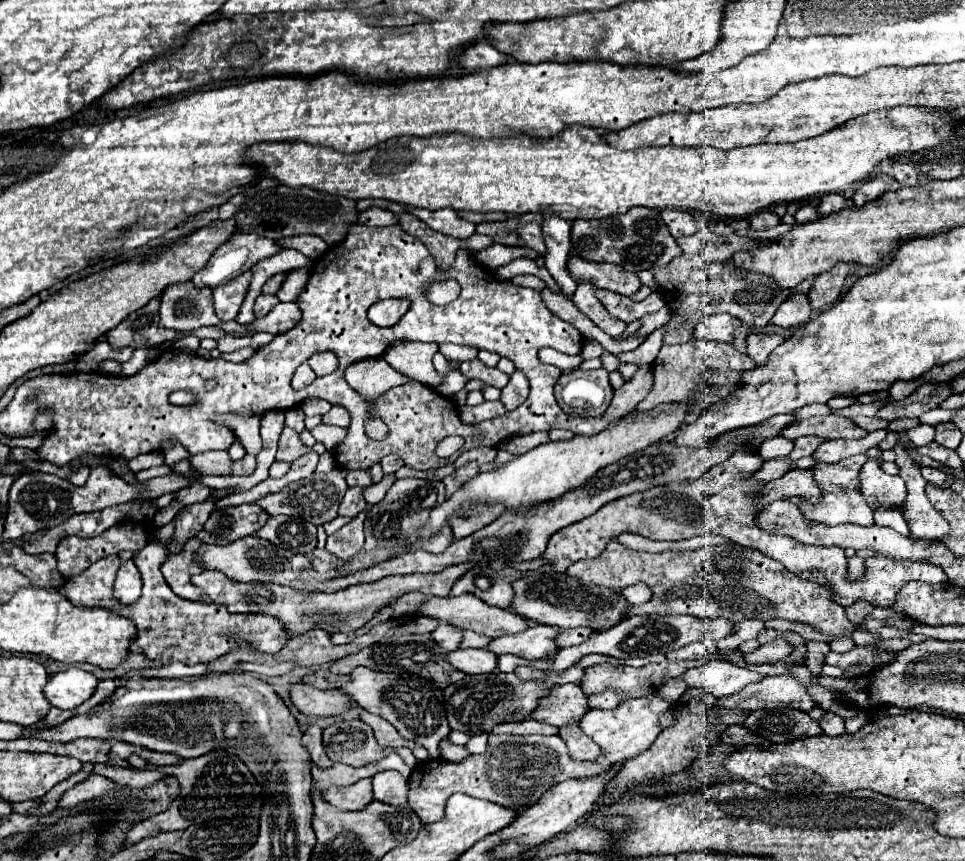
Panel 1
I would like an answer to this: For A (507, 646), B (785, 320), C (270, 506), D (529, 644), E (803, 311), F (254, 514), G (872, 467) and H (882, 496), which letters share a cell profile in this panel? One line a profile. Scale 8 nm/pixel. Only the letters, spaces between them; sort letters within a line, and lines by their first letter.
A D
B E
C
F
G H

